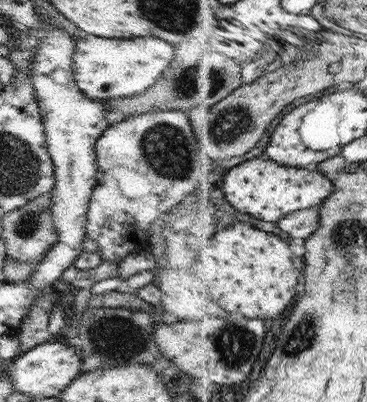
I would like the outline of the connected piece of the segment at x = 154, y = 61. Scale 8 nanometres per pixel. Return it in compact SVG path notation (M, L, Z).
M77 29L73 73L76 84L91 99L131 97L149 89L174 57L173 45L157 37L133 37L133 39L99 39L95 35Z

